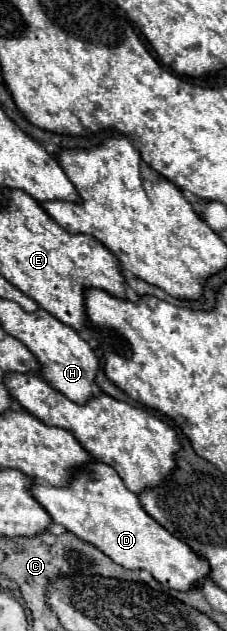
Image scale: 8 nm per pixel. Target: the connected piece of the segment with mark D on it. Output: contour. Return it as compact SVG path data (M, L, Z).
M103 462L85 464L73 476L73 484L69 488L35 484L31 492L55 524L65 526L77 538L97 546L115 564L127 570L147 570L159 584L179 592L189 592L197 588L199 582L209 580L207 574L211 572L211 566L207 566L191 546L157 524L143 510L139 498L123 484L119 474Z

